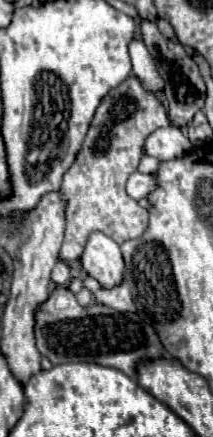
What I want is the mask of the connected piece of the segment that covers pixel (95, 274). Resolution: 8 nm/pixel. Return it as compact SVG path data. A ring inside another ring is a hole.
M92 232L78 258L78 270L84 276L96 278L104 288L116 286L124 274L124 260L118 244L102 232Z

